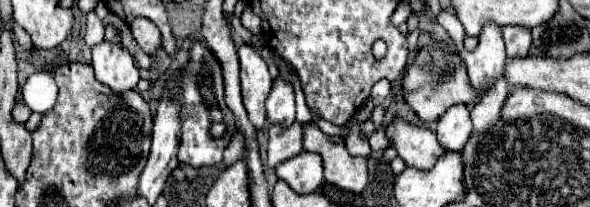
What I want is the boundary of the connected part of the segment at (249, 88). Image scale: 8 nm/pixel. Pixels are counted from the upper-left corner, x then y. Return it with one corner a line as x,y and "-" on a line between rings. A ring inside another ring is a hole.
242,44
238,48
238,58
240,58
242,100
244,100
248,118
256,128
262,128
262,124
266,120
264,102
272,88
272,78
270,78
268,66
262,60
262,56
248,44

